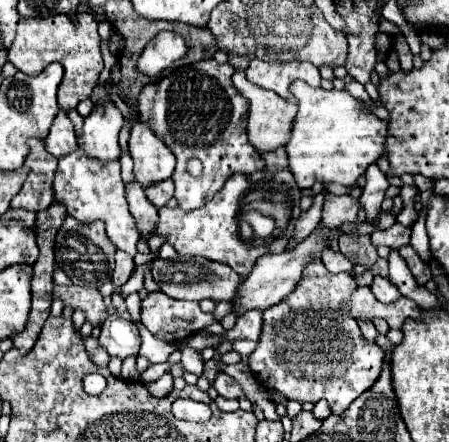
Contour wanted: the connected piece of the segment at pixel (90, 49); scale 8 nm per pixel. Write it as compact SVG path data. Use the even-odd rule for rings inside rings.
M64 14L52 18L20 18L16 38L8 50L8 60L28 76L36 76L48 64L60 62L66 72L58 90L58 104L62 110L74 110L82 100L90 98L104 68L100 54L98 22L94 20L94 24L86 26L84 32L80 32L78 26Z

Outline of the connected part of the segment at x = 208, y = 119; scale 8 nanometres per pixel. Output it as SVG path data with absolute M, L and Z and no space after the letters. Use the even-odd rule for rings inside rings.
M212 60L194 62L182 66L158 82L146 84L138 96L138 118L146 122L158 138L176 156L176 170L172 182L176 186L174 198L184 210L202 208L224 182L234 174L252 174L264 170L260 150L250 146L246 138L246 98L234 90L232 74L236 70L226 62L218 64ZM198 158L204 164L202 176L194 178L186 172L186 162Z

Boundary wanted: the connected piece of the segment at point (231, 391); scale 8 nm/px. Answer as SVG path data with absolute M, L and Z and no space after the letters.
M224 372L218 374L218 378L216 378L216 382L214 382L214 388L216 388L218 394L224 396L224 398L238 398L238 396L242 396L242 388L236 384L236 380L232 380L232 378L230 378L228 374L224 374Z

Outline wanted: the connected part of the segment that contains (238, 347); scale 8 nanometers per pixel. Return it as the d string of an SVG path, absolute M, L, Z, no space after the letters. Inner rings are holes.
M236 340L236 342L232 342L232 350L238 352L242 358L250 356L254 352L254 346L256 346L256 342L252 342L252 340Z

